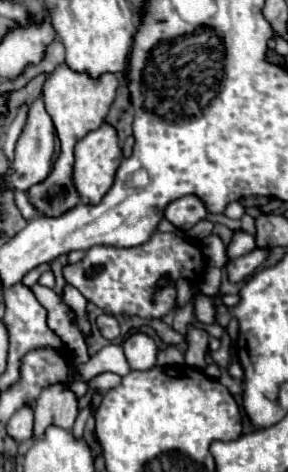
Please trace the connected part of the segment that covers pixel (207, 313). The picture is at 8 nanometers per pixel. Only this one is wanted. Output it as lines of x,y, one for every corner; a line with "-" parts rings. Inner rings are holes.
195,295
195,317
201,323
213,323
217,320
216,305
209,295

